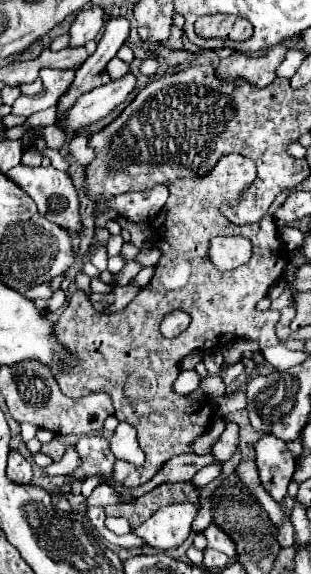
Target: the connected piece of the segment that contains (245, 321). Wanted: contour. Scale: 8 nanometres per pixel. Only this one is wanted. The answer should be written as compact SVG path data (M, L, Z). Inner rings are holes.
M231 153L221 157L205 177L173 181L173 185L169 185L169 201L150 224L154 230L154 246L161 251L161 257L149 285L145 285L125 309L109 315L99 313L83 291L75 291L53 325L53 335L57 335L57 341L75 361L71 367L53 369L61 391L73 399L95 391L109 393L115 417L137 431L139 447L145 451L145 463L115 463L115 479L125 487L143 485L175 455L193 453L193 441L203 435L215 415L213 401L205 401L203 405L201 401L173 393L171 385L177 379L177 367L185 355L217 349L243 337L257 339L261 351L279 343L275 337L279 313L255 313L255 305L267 295L267 289L281 277L287 265L287 251L279 243L277 225L271 223L271 217L288 197L288 190L281 192L264 217L252 225L233 225L219 211L223 203L229 207L237 205L255 177L257 169L253 161ZM217 235L241 235L249 239L253 245L251 259L233 271L219 271L209 259L209 241ZM177 309L191 315L191 325L179 337L165 339L159 325L167 313Z

